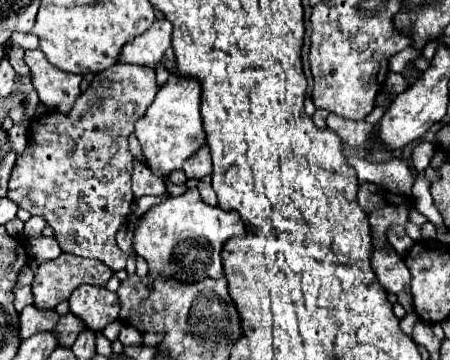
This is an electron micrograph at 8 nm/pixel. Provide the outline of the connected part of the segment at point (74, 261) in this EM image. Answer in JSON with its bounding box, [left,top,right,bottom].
[32,252,112,308]

